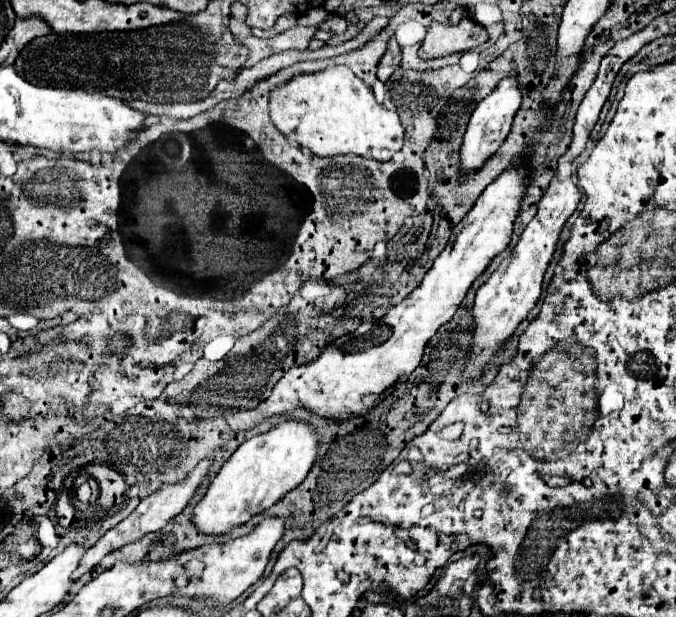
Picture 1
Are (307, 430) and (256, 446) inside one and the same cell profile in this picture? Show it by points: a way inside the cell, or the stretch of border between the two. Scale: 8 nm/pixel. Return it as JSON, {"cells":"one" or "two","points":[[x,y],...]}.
{"cells":"one","points":[[274,454]]}

